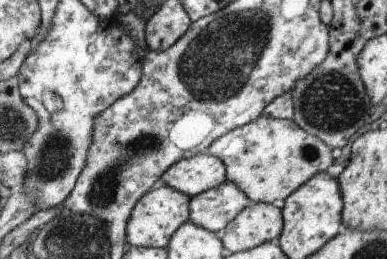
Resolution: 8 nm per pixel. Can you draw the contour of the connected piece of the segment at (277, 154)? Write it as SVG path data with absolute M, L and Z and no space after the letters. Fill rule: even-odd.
M261 115L248 125L236 128L231 132L216 140L207 150L210 155L220 158L227 167L228 180L237 183L241 190L244 190L248 197L254 203L271 203L282 205L285 198L294 190L300 188L304 182L315 176L333 162L331 150L320 138L309 134L303 130L297 123L287 119L269 118L267 115Z

